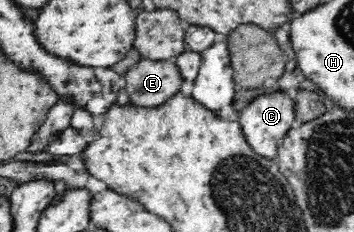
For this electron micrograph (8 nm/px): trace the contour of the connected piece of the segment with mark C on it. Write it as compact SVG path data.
M282 89L265 96L255 95L254 100L241 111L239 125L247 142L254 148L254 151L258 153L259 156L276 160L278 158L281 141L284 140L296 126L295 119L295 103L293 102L292 93Z

